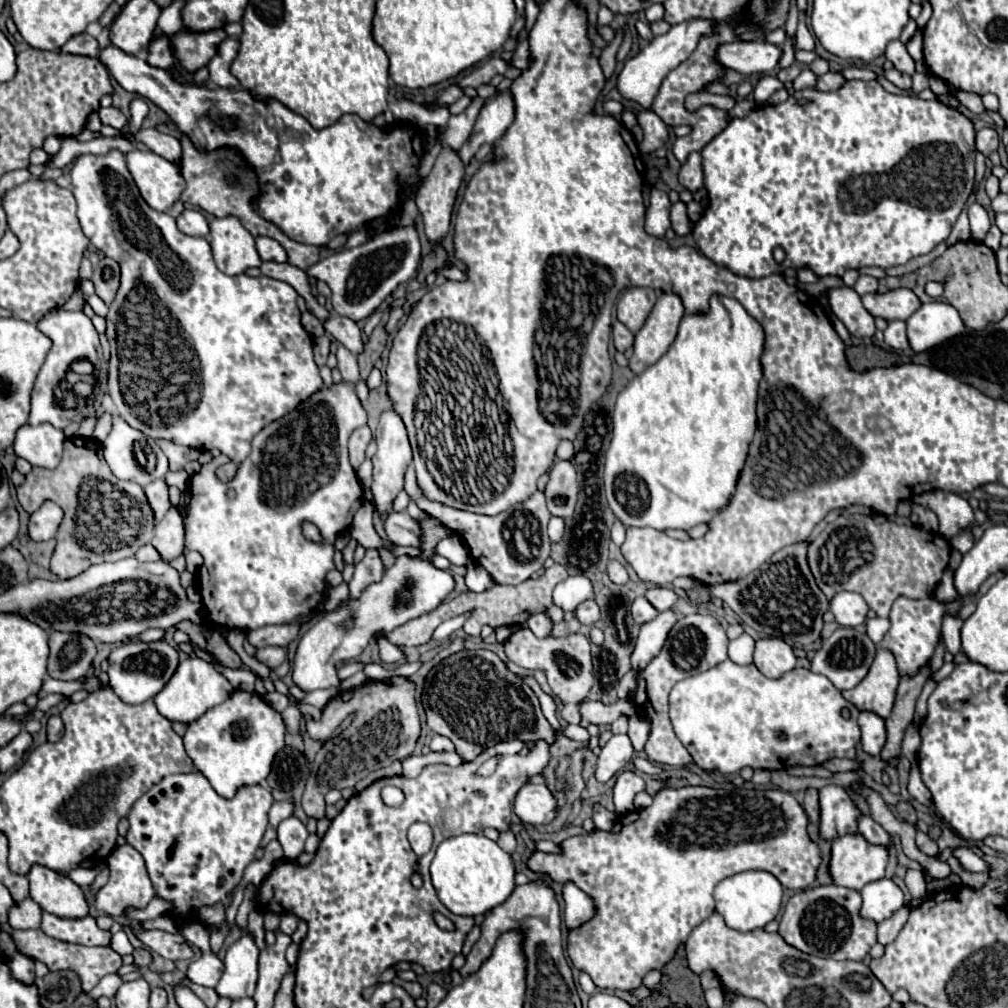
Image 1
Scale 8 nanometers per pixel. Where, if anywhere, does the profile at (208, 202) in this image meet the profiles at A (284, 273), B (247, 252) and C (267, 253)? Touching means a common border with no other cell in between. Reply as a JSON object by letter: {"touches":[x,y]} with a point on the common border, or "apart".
{"A":{"touches":[296,266]},"B":{"touches":[240,222]},"C":{"touches":[278,242]}}

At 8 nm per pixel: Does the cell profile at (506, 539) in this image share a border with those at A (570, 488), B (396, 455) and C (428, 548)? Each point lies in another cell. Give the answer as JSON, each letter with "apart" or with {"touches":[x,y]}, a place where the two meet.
{"A":{"touches":[546,504]},"B":{"touches":[404,475]},"C":{"touches":[441,523]}}

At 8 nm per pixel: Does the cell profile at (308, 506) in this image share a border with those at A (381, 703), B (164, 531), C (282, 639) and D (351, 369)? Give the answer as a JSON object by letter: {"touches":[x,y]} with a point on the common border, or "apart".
{"A":"apart","B":{"touches":[184,533]},"C":{"touches":[273,624]},"D":{"touches":[349,384]}}

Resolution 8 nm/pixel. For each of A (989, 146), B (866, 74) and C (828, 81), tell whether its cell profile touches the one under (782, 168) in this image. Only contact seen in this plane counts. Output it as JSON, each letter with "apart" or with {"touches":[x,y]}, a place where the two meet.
{"A":{"touches":[975,141]},"B":{"touches":[861,79]},"C":{"touches":[829,90]}}

